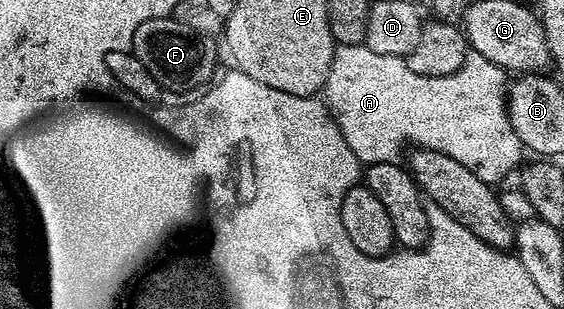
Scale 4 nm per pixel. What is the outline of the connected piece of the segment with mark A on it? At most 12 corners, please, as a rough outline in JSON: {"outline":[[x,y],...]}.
{"outline":[[364,43],[332,55],[322,100],[361,165],[404,147],[494,186],[519,167],[504,69],[445,77]]}

